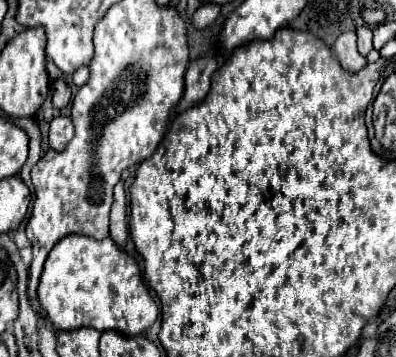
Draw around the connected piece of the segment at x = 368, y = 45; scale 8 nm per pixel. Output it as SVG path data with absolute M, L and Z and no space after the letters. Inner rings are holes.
M362 25L356 29L358 33L358 51L362 55L368 55L368 51L372 49L372 29L368 25Z

